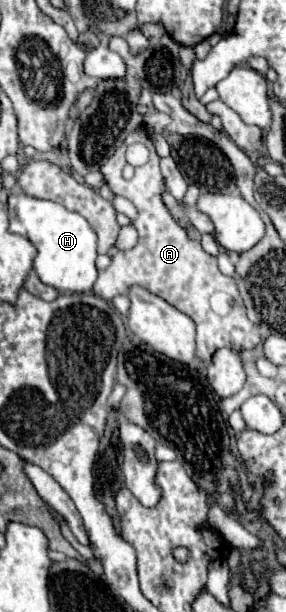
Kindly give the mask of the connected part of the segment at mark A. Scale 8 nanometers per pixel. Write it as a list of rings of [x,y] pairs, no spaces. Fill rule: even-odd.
[[[140,126],[128,134],[124,144],[100,168],[110,190],[116,196],[128,198],[138,208],[138,218],[134,222],[134,228],[138,230],[140,240],[132,250],[116,252],[112,256],[112,264],[104,272],[98,272],[98,280],[92,288],[94,294],[104,300],[112,300],[118,294],[126,294],[130,286],[142,286],[148,292],[164,298],[168,304],[188,314],[196,322],[196,356],[202,358],[204,362],[208,362],[212,354],[222,346],[228,346],[238,352],[258,346],[260,332],[258,332],[258,326],[252,324],[246,316],[246,308],[236,288],[236,280],[230,276],[224,276],[218,270],[216,258],[206,254],[200,242],[190,240],[186,230],[166,210],[162,202],[162,194],[166,192],[166,186],[160,174],[158,160],[160,158],[154,150],[152,140],[148,138],[148,132]],[[134,142],[142,142],[148,146],[150,160],[144,166],[136,168],[134,176],[126,180],[122,176],[122,170],[126,166],[124,152]]]

